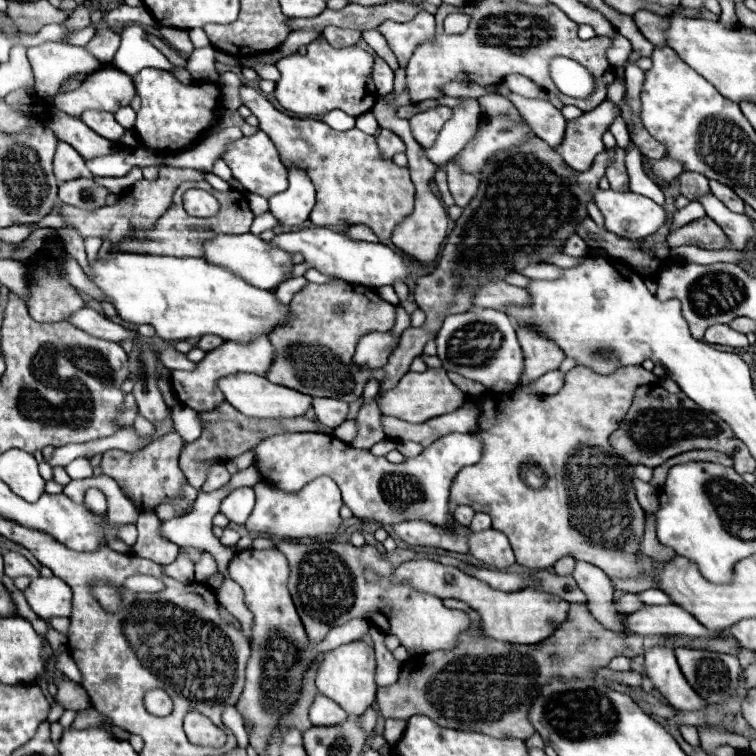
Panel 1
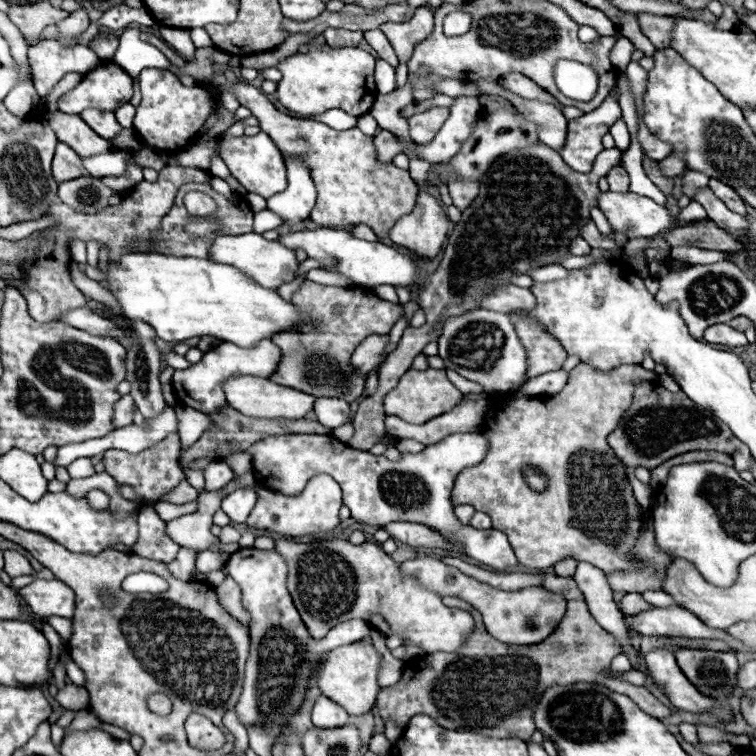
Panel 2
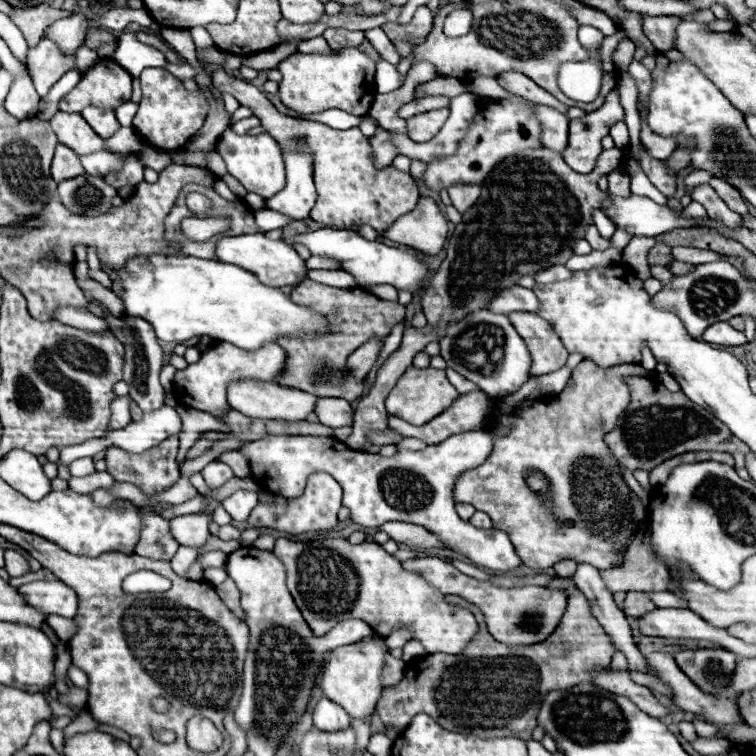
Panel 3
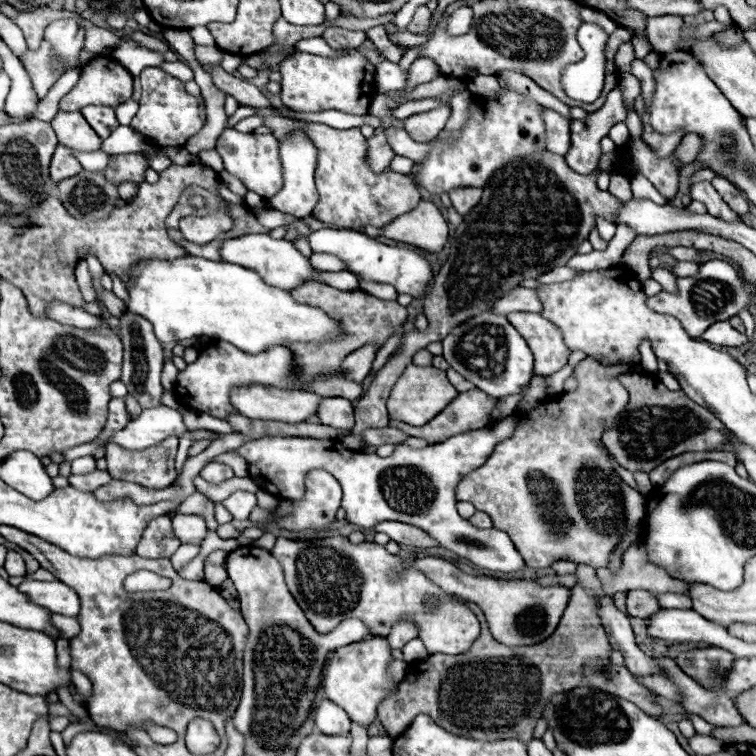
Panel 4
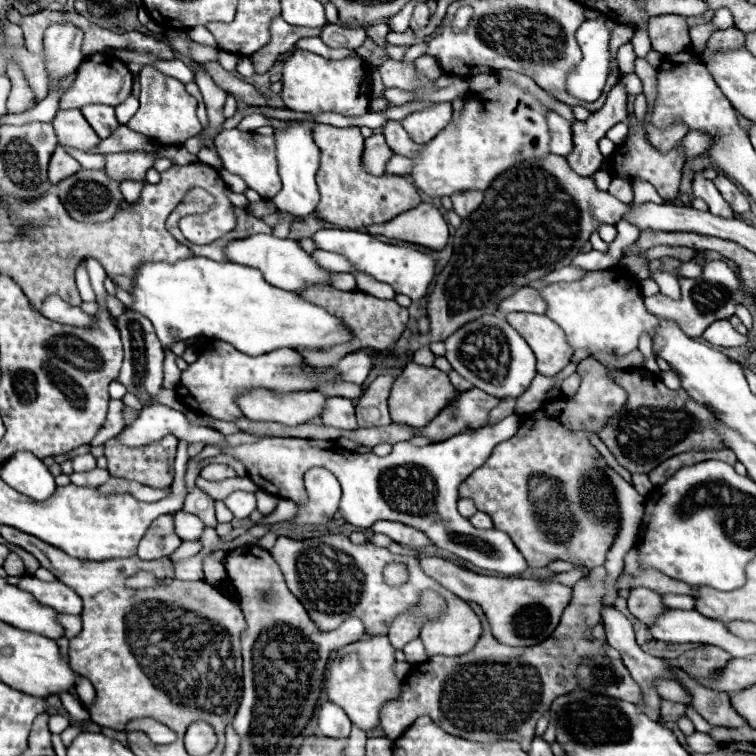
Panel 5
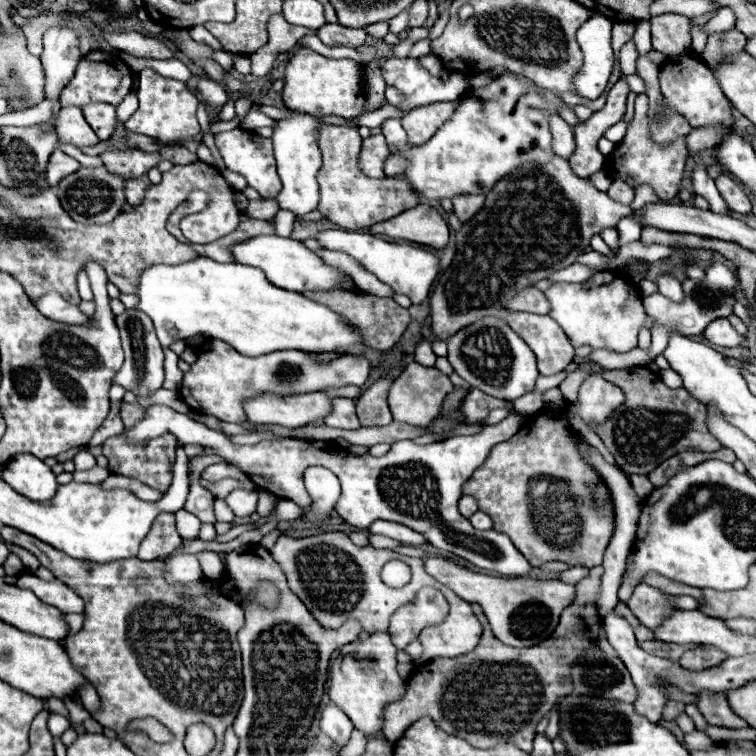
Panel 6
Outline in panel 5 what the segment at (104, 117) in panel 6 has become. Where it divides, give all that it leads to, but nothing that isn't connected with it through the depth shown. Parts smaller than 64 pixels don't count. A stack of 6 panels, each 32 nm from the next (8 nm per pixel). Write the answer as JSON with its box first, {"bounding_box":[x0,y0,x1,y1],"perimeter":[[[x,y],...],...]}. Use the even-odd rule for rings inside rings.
{"bounding_box":[82,104,118,140],"perimeter":[[[88,104],[82,108],[84,118],[88,120],[88,124],[94,128],[94,132],[104,140],[108,138],[116,128],[118,128],[118,120],[114,114],[112,106],[106,104]]]}

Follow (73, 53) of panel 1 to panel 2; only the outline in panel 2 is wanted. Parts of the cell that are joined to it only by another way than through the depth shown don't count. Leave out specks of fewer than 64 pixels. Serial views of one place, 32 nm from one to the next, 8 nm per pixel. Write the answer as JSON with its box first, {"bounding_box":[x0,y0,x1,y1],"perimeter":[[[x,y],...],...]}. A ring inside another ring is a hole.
{"bounding_box":[28,40,100,96],"perimeter":[[[56,40],[42,42],[42,48],[28,50],[32,80],[40,96],[50,94],[50,90],[68,74],[86,74],[100,64],[100,58],[88,46],[64,48]]]}

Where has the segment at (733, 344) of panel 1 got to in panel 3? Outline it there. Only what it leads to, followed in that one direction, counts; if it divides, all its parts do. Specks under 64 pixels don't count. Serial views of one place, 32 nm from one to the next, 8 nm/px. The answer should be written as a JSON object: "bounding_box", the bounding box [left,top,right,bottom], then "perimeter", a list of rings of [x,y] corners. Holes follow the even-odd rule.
{"bounding_box":[702,322,746,346],"perimeter":[[[716,322],[706,328],[702,334],[702,340],[712,342],[712,344],[722,344],[722,346],[742,346],[746,344],[746,336],[738,330],[734,330],[728,322]]]}

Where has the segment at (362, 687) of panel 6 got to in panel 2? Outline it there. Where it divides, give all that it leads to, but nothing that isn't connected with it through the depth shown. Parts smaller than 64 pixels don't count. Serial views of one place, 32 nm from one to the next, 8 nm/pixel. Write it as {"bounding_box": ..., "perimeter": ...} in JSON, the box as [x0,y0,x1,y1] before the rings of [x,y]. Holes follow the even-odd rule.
{"bounding_box":[318,642,380,716],"perimeter":[[[354,642],[348,646],[340,646],[332,652],[328,652],[326,662],[318,668],[318,688],[326,698],[332,698],[336,704],[340,704],[350,716],[362,716],[368,714],[378,698],[380,684],[378,684],[378,670],[380,670],[380,654],[374,648],[374,644],[368,642]]]}

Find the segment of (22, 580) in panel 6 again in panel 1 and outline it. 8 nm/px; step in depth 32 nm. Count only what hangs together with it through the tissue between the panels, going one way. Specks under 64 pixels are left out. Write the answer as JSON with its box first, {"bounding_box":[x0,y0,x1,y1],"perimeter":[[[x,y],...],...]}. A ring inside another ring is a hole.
{"bounding_box":[22,576,72,622],"perimeter":[[[56,576],[32,578],[30,586],[26,586],[22,594],[30,608],[46,622],[56,616],[70,618],[72,614],[72,590]]]}

